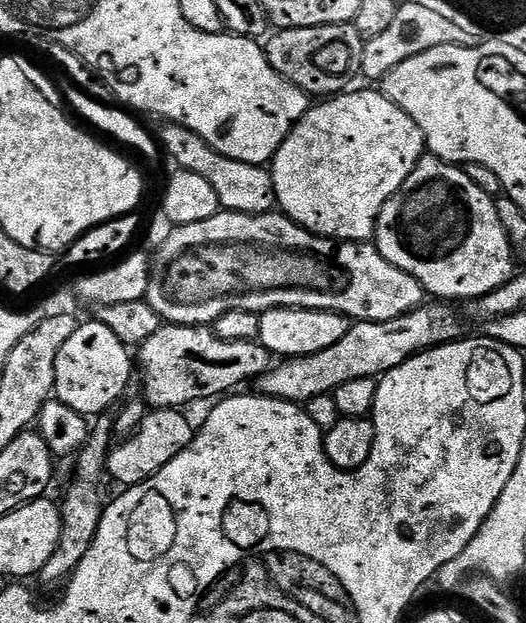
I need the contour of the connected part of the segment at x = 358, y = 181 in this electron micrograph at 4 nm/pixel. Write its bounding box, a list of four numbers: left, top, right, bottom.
[272,90,426,243]

